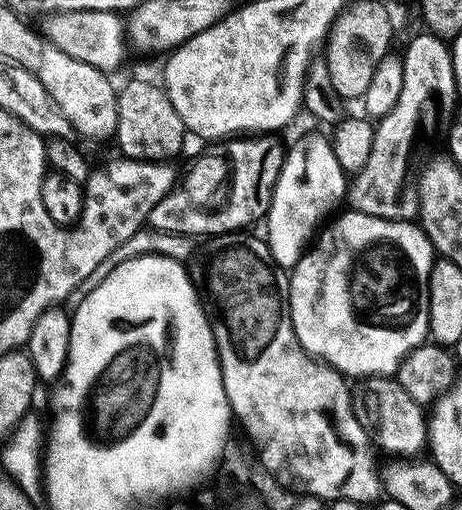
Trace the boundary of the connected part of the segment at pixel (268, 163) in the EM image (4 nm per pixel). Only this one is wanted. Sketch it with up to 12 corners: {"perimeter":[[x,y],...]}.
{"perimeter":[[275,135],[222,142],[229,195],[210,213],[175,191],[152,211],[164,234],[222,235],[262,222],[284,165]]}

